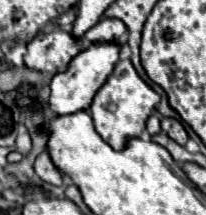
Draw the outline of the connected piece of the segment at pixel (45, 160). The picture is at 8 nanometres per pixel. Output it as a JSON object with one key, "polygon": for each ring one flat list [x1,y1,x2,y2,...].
{"polygon":[[41,152,35,160,35,172,37,176,47,182,47,184,53,184,53,186,61,186,63,184,63,176,61,172,55,168,55,164,51,162,49,154,47,152]]}

